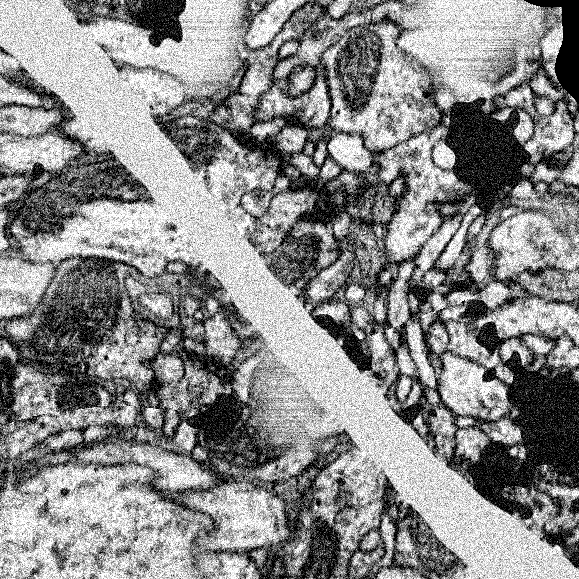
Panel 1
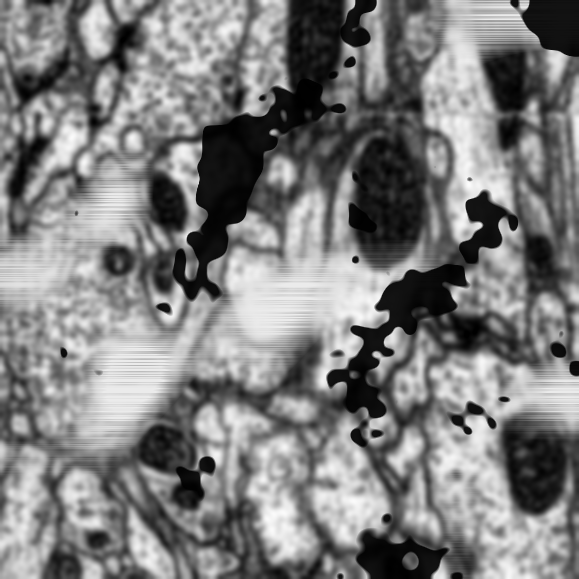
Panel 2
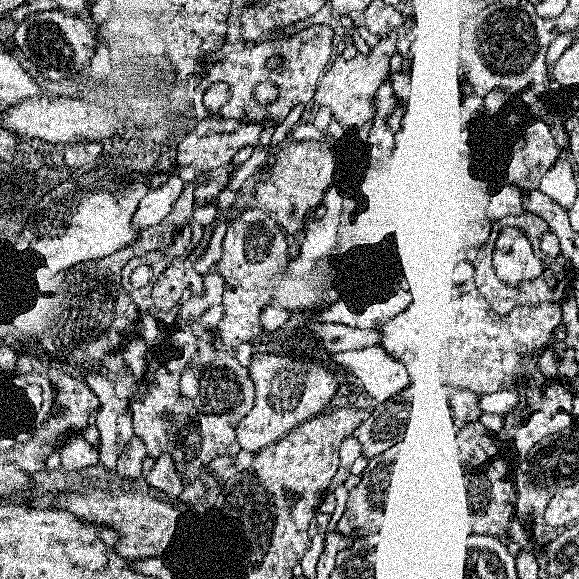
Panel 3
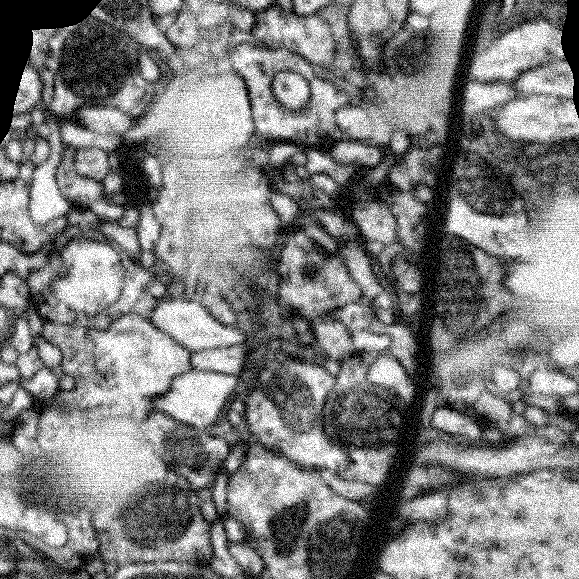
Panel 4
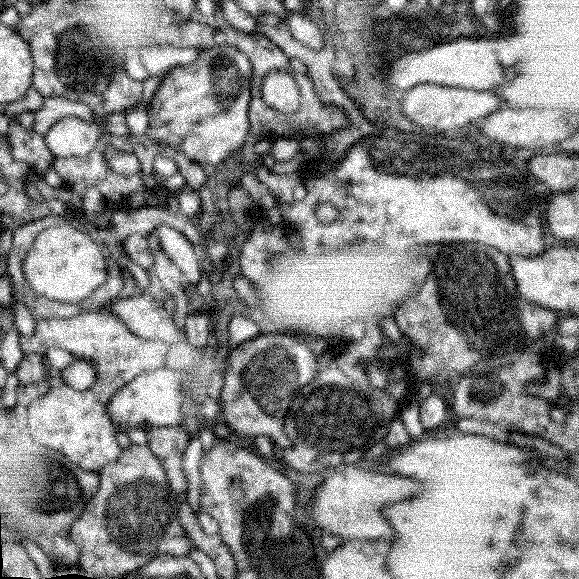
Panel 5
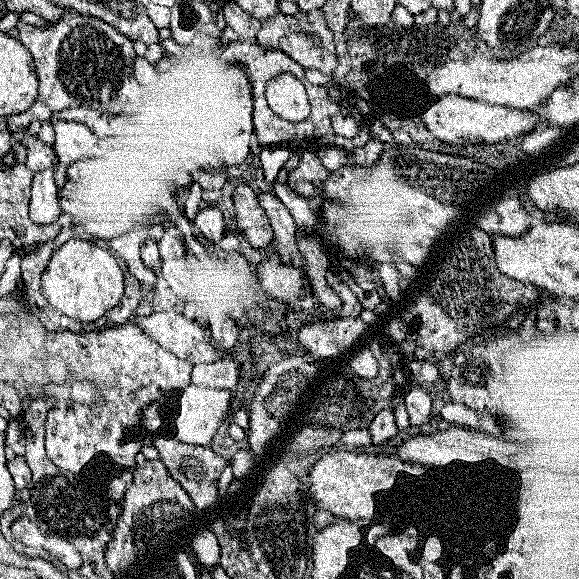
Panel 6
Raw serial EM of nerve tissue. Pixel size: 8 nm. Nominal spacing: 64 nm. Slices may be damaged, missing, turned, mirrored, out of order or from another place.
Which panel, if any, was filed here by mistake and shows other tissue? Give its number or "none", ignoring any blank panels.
2

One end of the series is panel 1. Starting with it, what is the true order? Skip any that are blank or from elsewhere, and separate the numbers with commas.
1, 5, 6, 4, 3

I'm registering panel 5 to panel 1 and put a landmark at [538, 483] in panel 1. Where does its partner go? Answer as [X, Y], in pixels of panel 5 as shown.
[77, 509]

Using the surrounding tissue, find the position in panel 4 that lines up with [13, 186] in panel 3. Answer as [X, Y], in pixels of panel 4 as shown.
[525, 160]

